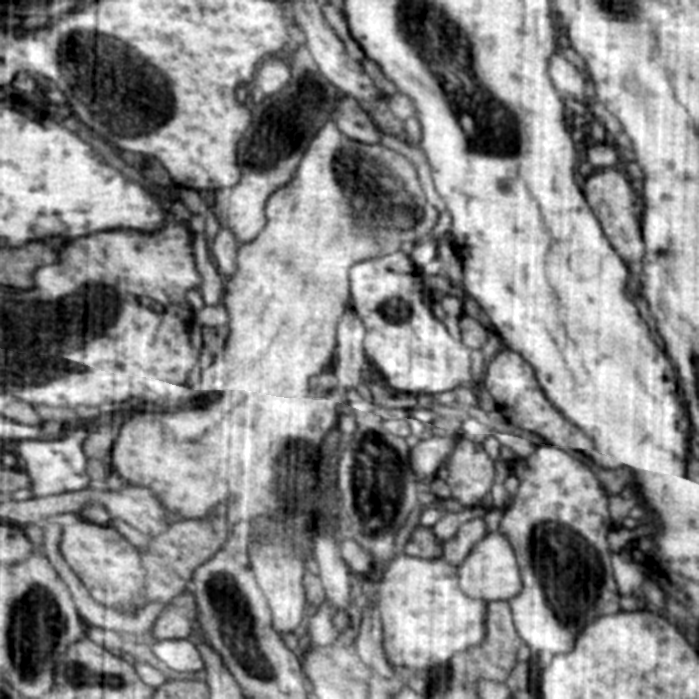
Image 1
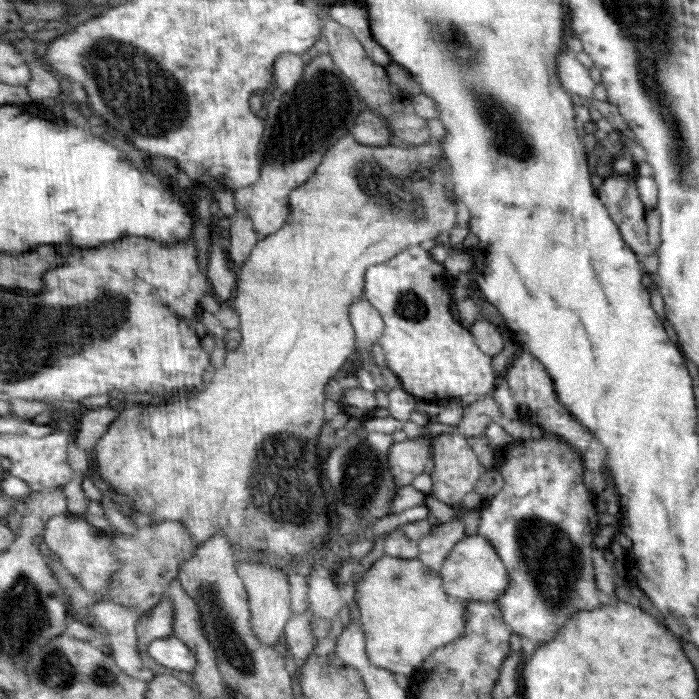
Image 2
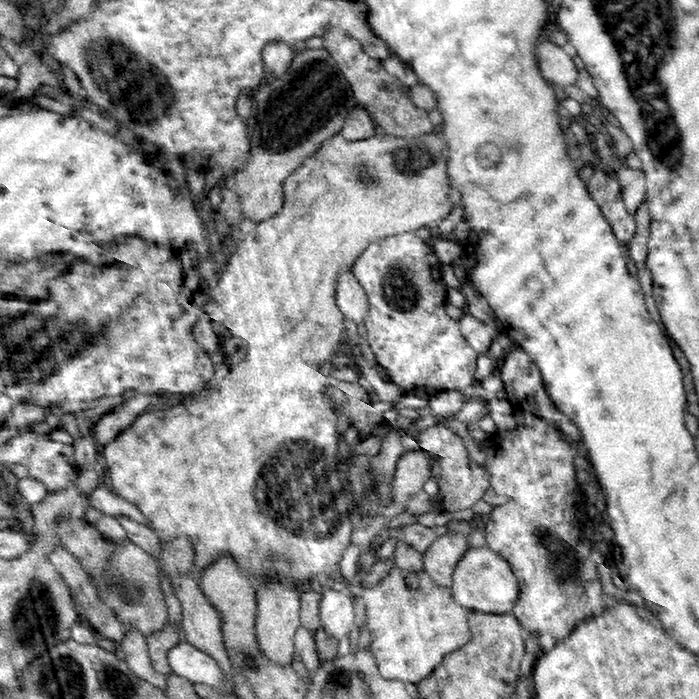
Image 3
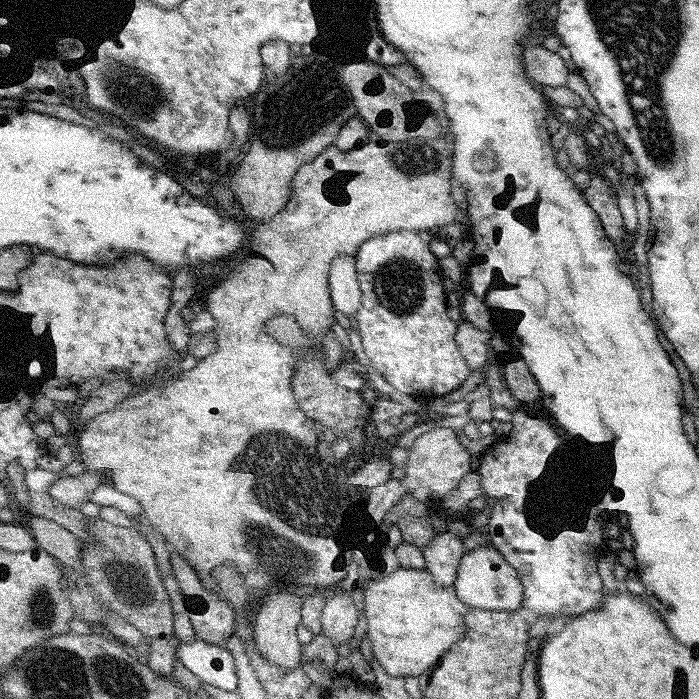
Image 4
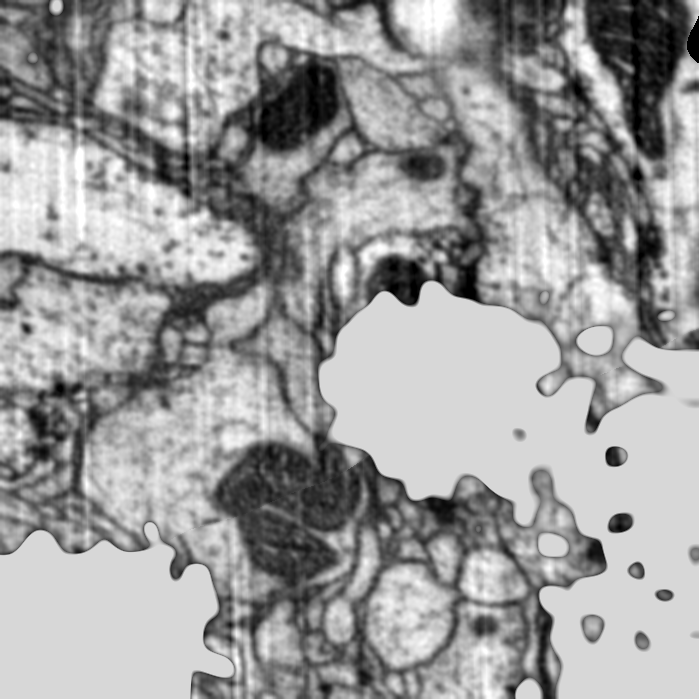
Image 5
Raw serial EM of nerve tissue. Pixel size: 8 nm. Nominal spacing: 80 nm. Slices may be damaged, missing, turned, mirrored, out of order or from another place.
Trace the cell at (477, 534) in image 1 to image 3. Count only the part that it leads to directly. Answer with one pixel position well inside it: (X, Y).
(439, 560)

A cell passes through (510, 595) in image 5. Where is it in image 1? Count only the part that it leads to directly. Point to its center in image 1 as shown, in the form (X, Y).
(490, 571)

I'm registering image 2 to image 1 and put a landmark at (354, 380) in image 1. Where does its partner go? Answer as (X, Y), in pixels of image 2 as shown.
(369, 383)

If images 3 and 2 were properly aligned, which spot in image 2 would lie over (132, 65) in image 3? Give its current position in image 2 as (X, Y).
(143, 73)

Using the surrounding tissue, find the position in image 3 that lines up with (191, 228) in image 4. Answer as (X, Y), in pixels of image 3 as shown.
(195, 222)

